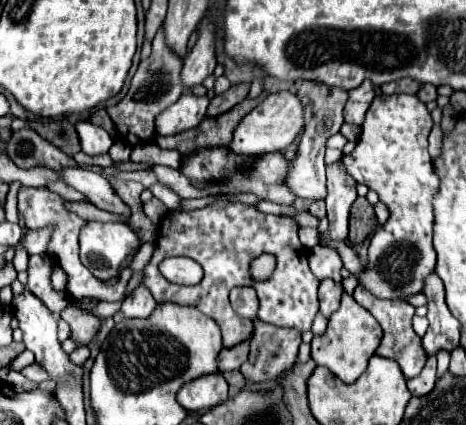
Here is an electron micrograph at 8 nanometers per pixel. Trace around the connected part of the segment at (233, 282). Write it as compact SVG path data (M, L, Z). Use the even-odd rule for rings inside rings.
M218 200L202 210L168 212L160 222L158 246L152 260L144 268L144 274L144 286L152 292L156 302L186 304L212 316L222 328L224 346L234 346L250 338L254 330L252 320L238 316L230 306L228 294L236 286L252 286L256 290L260 300L258 320L262 322L276 326L296 326L300 332L304 332L310 330L318 312L316 292L320 282L308 268L308 250L298 240L298 224L288 216L264 214L256 210L256 206L246 206L240 202ZM264 252L276 256L276 270L272 278L254 282L248 274L248 268L250 262ZM168 256L188 256L196 260L204 270L202 282L196 286L178 286L168 282L158 270L158 264Z

